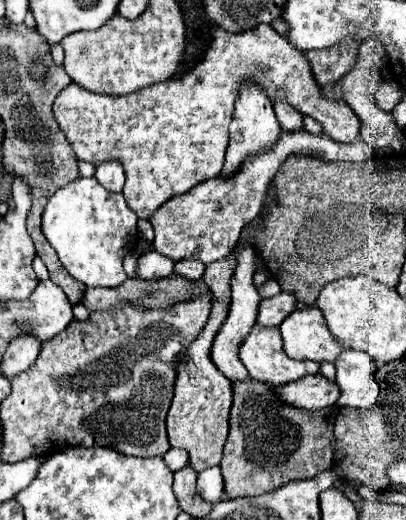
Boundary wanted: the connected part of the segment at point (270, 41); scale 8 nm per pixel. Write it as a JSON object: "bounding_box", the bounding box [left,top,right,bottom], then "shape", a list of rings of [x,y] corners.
{"bounding_box":[54,24,360,218],"shape":[[[268,24],[242,34],[214,30],[210,48],[190,72],[132,94],[96,94],[72,82],[56,96],[54,116],[78,160],[94,166],[112,160],[122,164],[126,172],[126,204],[138,218],[150,218],[166,200],[218,176],[222,170],[228,124],[242,78],[256,80],[272,102],[288,100],[302,116],[318,120],[326,136],[336,142],[354,142],[360,136],[360,120],[354,110],[340,100],[328,98],[312,80],[312,68],[308,68],[304,50],[288,44]]]}

